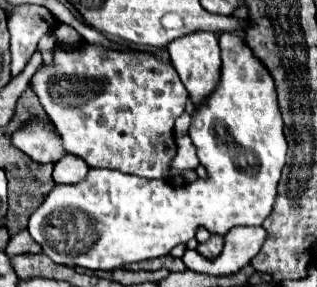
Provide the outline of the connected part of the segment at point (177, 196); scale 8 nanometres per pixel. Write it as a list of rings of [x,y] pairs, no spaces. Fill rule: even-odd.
[[[223,32],[219,36],[219,46],[221,46],[221,82],[217,86],[217,90],[201,104],[199,110],[195,110],[193,114],[193,122],[189,128],[189,136],[196,147],[196,153],[199,157],[200,164],[205,166],[207,170],[207,178],[197,178],[193,182],[185,182],[183,186],[173,186],[173,184],[165,180],[147,180],[147,178],[139,178],[139,176],[131,176],[131,174],[121,174],[121,172],[113,172],[113,170],[99,170],[99,168],[91,168],[87,178],[75,186],[55,186],[47,198],[43,200],[43,204],[31,214],[29,218],[29,234],[33,236],[35,242],[39,242],[39,246],[43,248],[43,254],[47,254],[53,262],[57,264],[67,264],[67,266],[83,266],[89,270],[117,270],[123,268],[125,264],[131,262],[141,262],[141,260],[149,260],[149,258],[161,258],[167,256],[177,244],[187,244],[197,228],[207,228],[211,234],[217,236],[225,236],[231,228],[235,226],[259,226],[263,224],[263,220],[271,214],[273,210],[273,198],[277,196],[277,182],[281,178],[281,170],[285,166],[285,154],[287,154],[287,140],[283,136],[283,118],[277,106],[277,94],[275,94],[275,84],[273,78],[267,74],[267,68],[255,60],[255,56],[247,50],[247,44],[233,32]]]

